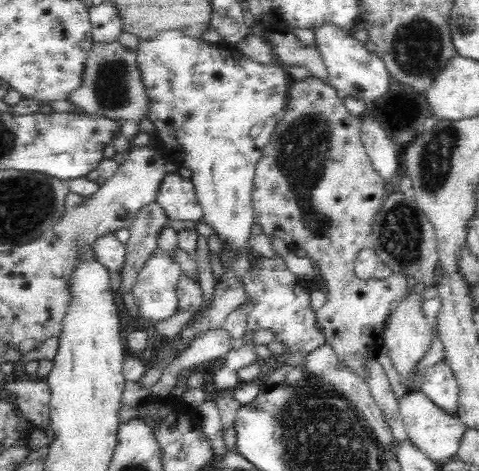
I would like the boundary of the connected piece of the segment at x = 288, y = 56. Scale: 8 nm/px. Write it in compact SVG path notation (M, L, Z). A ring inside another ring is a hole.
M291 32L277 36L277 54L285 64L306 67L311 72L311 76L321 78L321 81L331 85L327 67L319 51L314 47L301 45Z

